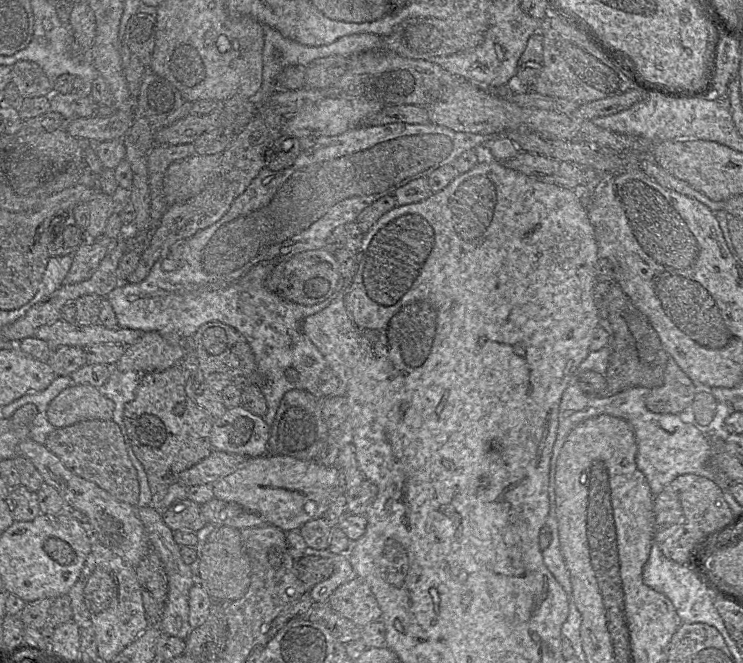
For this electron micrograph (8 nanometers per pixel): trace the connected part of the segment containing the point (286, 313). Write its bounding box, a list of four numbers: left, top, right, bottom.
[107,123,486,426]

